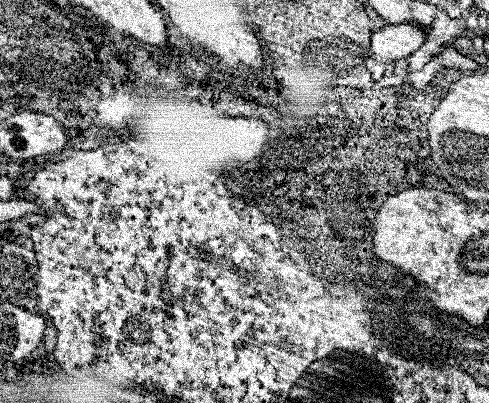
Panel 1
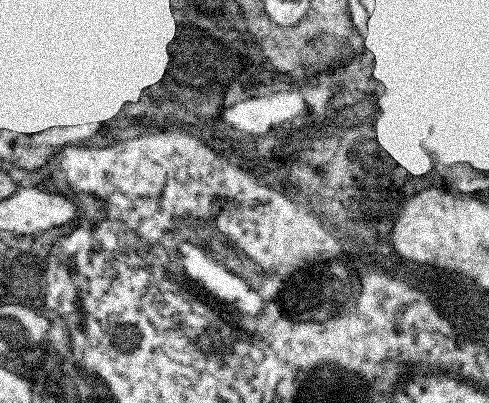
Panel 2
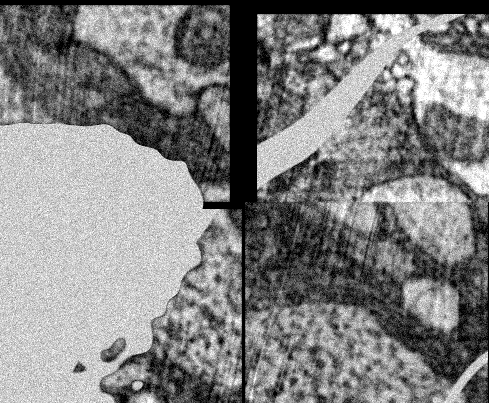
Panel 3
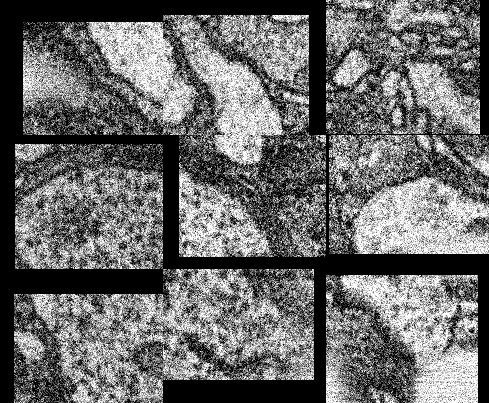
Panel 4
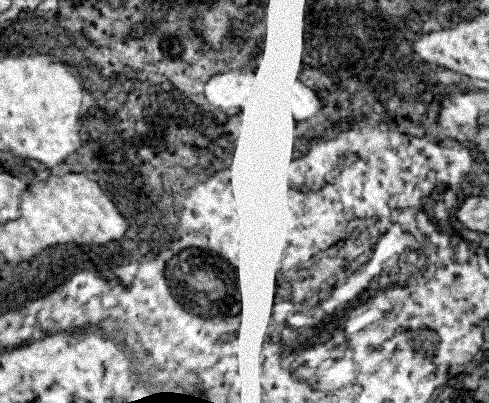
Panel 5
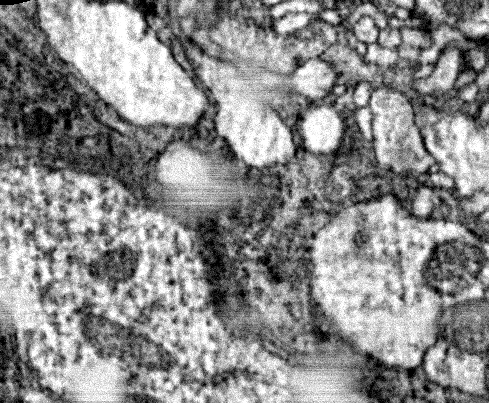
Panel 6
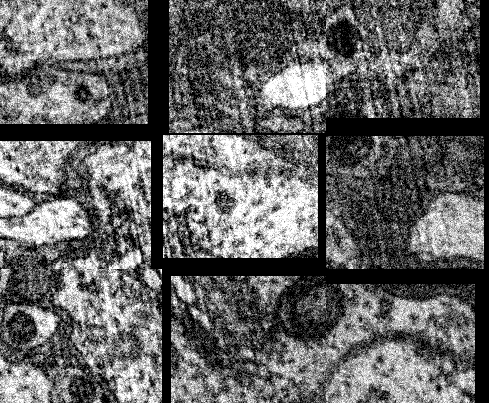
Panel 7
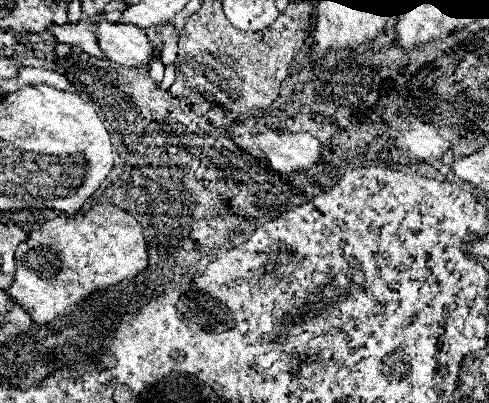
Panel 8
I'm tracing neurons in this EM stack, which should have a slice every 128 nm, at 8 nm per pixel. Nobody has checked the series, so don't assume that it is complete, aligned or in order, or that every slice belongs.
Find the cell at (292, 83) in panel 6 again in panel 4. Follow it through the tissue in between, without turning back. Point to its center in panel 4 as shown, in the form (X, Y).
(357, 64)

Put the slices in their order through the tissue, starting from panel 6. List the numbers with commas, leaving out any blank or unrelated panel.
6, 4, 3, 1, 8, 2, 5, 7

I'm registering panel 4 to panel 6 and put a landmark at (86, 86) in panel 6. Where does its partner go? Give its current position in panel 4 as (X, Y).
(139, 104)

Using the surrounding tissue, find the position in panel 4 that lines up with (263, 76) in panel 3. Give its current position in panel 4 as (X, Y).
(281, 128)

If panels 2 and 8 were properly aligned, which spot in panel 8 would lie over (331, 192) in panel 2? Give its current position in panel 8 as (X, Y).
(202, 213)

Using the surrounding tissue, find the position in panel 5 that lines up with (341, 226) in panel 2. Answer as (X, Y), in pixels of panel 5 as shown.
(179, 213)

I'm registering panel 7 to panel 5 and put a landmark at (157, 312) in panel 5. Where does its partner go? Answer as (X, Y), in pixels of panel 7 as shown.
(345, 340)

